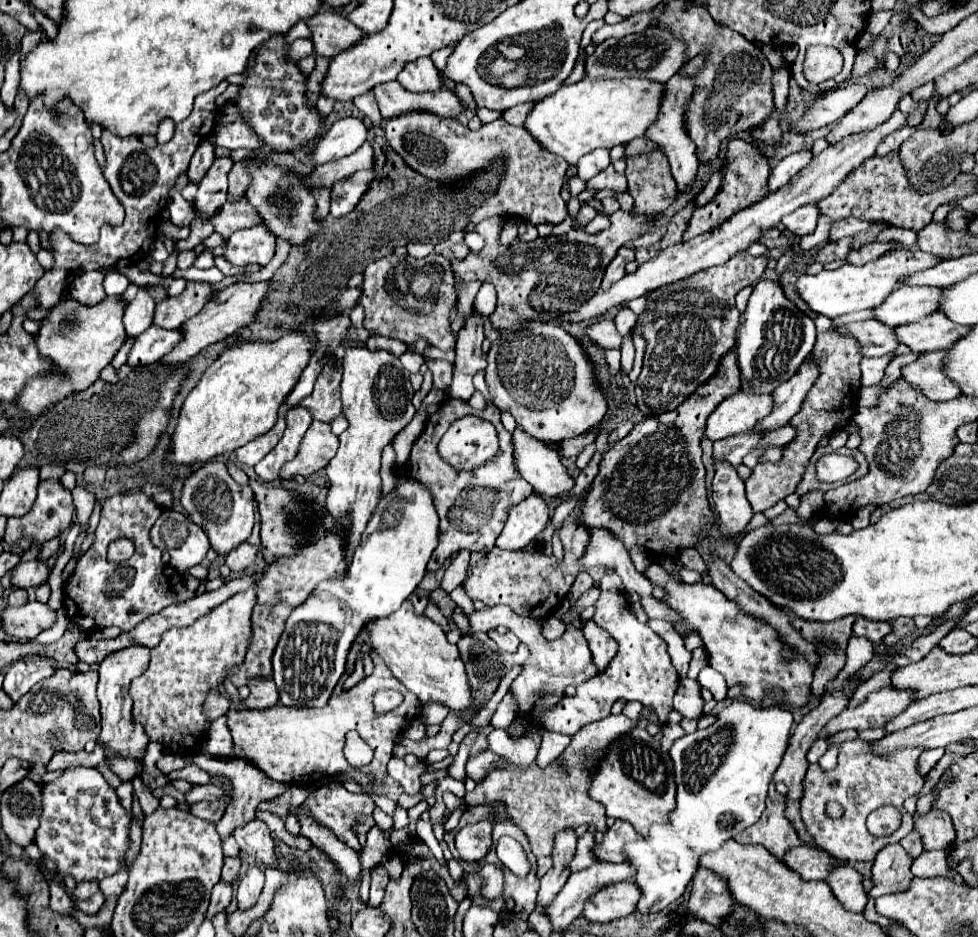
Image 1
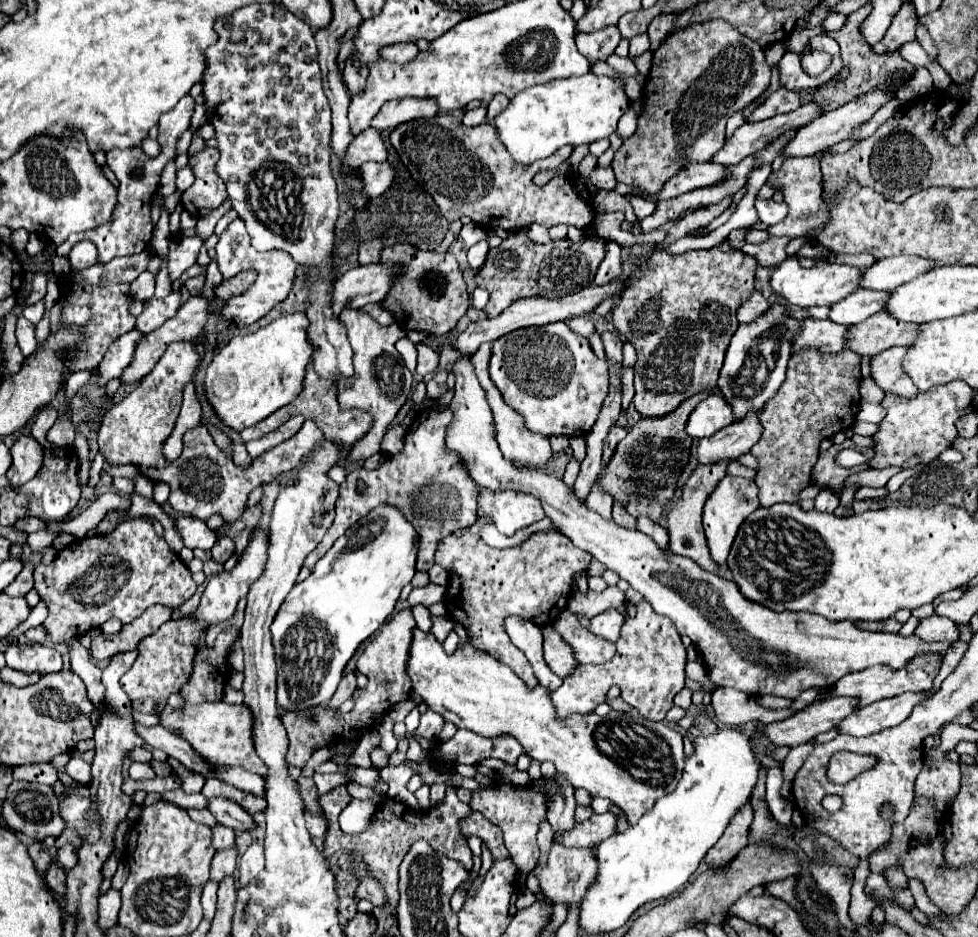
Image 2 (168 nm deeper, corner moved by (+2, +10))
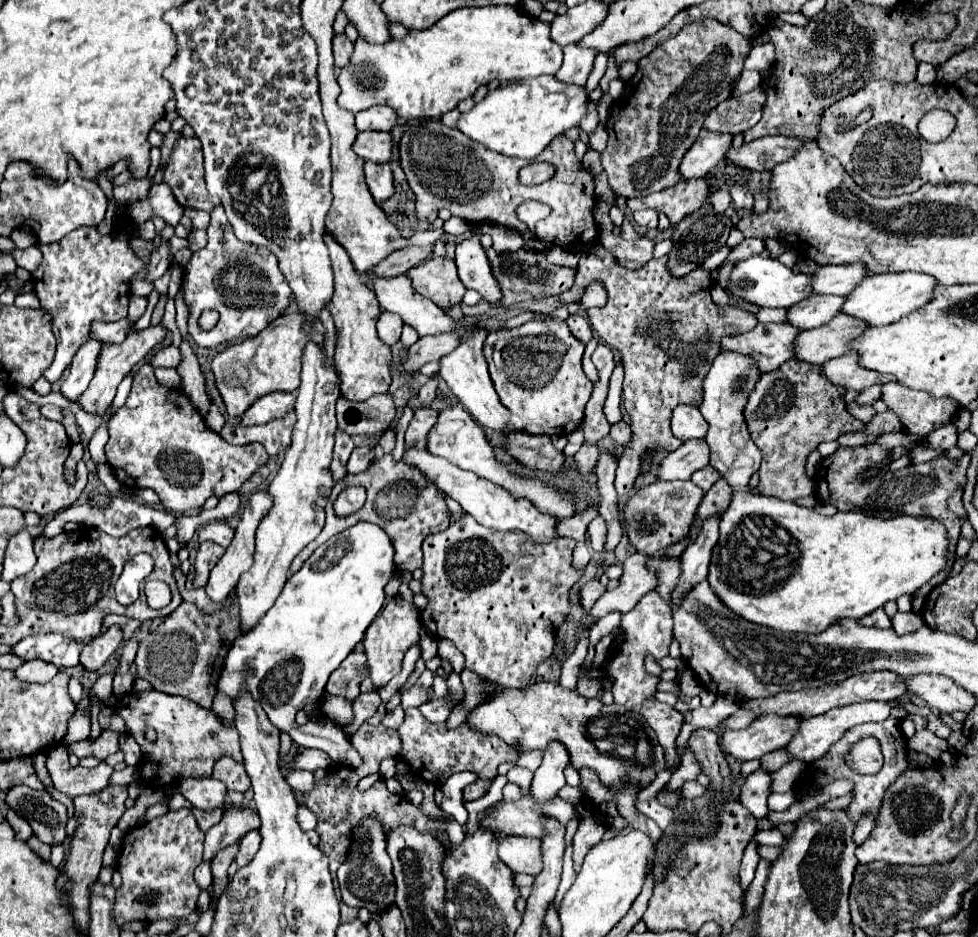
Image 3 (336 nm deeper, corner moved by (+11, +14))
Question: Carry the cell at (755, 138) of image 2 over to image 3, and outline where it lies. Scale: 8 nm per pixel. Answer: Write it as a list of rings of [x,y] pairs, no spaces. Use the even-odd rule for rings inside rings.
[[[700,132],[698,140],[692,144],[692,148],[686,152],[680,174],[682,178],[704,178],[716,164],[726,160],[728,148],[732,148],[734,134],[722,134],[722,132]]]

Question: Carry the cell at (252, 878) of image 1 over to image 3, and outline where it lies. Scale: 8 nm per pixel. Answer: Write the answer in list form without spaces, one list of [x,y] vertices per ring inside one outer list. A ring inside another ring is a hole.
[[[252,830],[238,842],[238,854],[236,854],[236,864],[238,866],[246,866],[254,858],[254,854],[258,852],[260,840],[262,840],[260,834],[256,830]]]

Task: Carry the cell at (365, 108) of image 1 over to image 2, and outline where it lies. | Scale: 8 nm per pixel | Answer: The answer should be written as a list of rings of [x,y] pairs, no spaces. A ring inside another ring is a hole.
[[[353,54],[347,58],[347,62],[345,62],[345,70],[343,70],[343,80],[345,80],[345,84],[347,84],[347,88],[349,88],[349,92],[353,94],[353,92],[361,92],[361,88],[365,86],[365,76],[367,76],[369,72],[367,72],[367,68],[365,66],[361,66],[361,68],[357,68],[357,66],[353,66]]]

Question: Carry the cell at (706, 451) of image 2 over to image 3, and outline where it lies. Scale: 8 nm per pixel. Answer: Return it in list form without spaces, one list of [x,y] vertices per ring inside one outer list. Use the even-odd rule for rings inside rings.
[[[704,438],[686,440],[678,450],[670,452],[656,472],[658,480],[688,480],[696,470],[708,466],[708,444]]]

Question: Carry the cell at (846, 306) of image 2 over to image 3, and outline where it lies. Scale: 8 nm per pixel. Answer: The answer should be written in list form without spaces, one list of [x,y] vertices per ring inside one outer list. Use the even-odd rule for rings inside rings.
[[[810,296],[808,300],[790,306],[786,320],[800,330],[818,328],[838,314],[836,308],[840,308],[840,300],[844,300],[844,296]]]

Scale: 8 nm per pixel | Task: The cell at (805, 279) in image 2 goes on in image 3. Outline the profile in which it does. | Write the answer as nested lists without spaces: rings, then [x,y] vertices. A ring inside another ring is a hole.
[[[752,256],[748,260],[738,262],[730,276],[730,284],[726,286],[726,292],[732,296],[740,296],[762,308],[788,308],[792,304],[800,304],[800,300],[806,300],[806,296],[814,294],[812,288],[808,288],[806,272],[796,274],[792,272],[792,268],[784,266],[782,262],[762,256]]]

